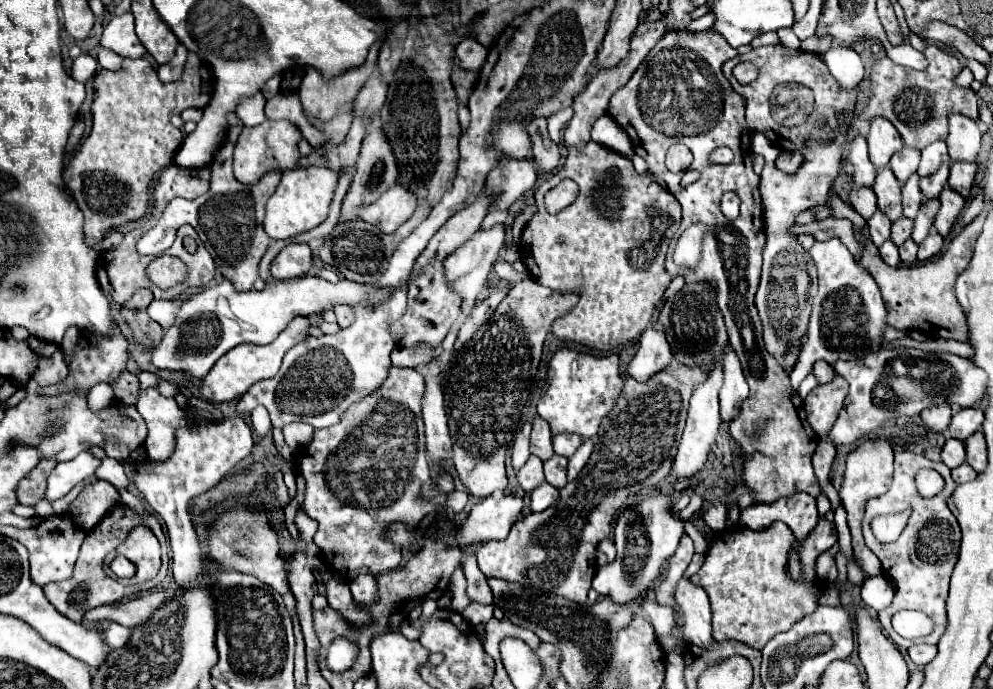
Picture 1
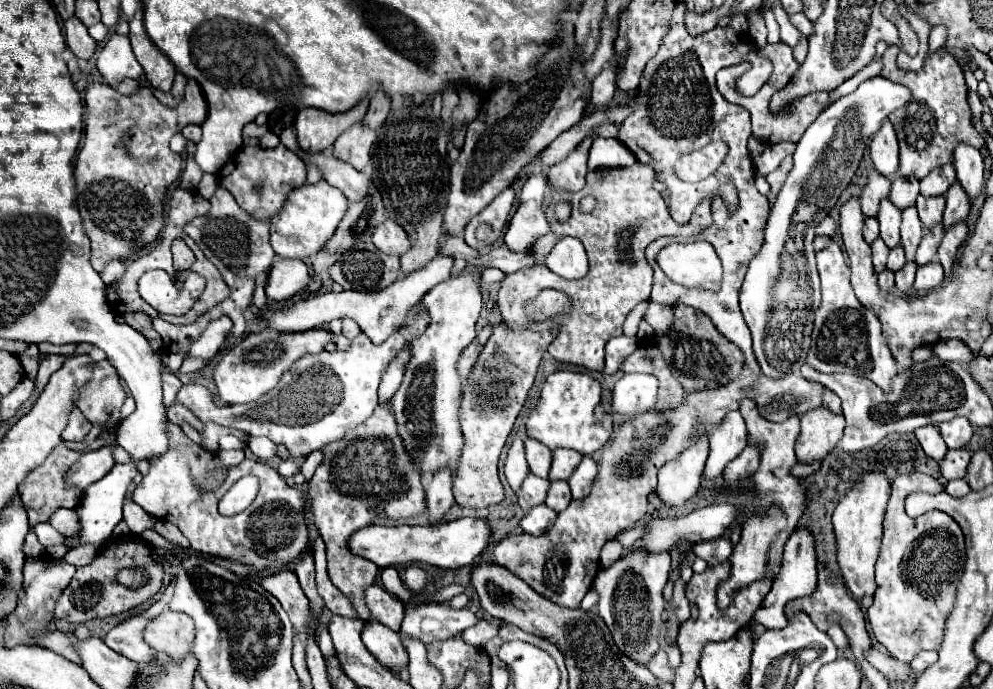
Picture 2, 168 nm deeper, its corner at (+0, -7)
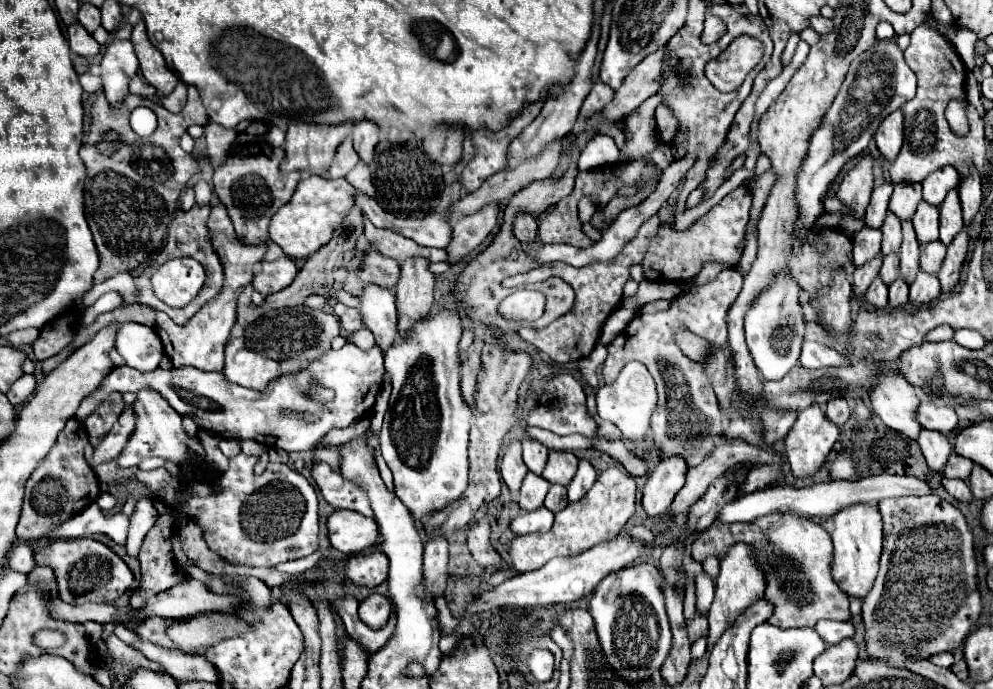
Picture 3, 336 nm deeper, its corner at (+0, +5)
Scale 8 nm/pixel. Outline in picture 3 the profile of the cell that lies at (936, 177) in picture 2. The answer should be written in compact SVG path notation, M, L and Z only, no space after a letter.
M954 166L938 168L938 170L930 172L926 176L926 180L922 182L924 200L934 204L934 206L940 206L948 194L948 190L956 188L958 184L960 184L960 174L958 174L958 170L954 170Z

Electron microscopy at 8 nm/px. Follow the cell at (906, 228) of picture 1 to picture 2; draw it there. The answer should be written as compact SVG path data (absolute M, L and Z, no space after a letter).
M894 248L894 250L890 250L890 256L888 256L888 264L886 264L886 268L898 272L904 264L906 264L906 258L904 258L902 248Z

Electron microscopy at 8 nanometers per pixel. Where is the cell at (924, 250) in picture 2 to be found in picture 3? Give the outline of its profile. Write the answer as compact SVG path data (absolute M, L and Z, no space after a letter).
M940 240L928 242L920 250L920 268L926 272L938 272L938 266L942 264L942 258L946 254L946 246Z

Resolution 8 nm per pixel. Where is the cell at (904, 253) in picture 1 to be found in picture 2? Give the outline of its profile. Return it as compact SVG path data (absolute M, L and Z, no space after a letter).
M908 262L908 264L896 274L896 290L898 290L898 294L910 294L910 292L912 292L914 274L916 274L916 264L914 264L914 262Z

